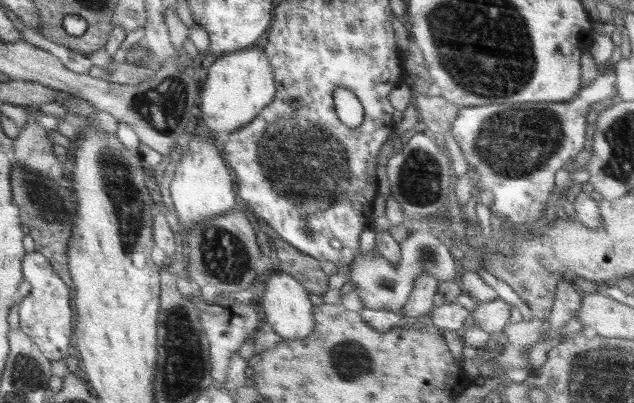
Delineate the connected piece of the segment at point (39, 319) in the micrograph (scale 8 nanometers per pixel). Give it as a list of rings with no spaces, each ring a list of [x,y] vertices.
[[[37,251],[27,252],[22,263],[22,273],[31,285],[31,290],[19,305],[19,323],[23,330],[37,345],[37,348],[50,362],[59,359],[71,359],[71,333],[74,329],[73,309],[71,309],[71,290],[69,286],[53,271],[51,263]]]

